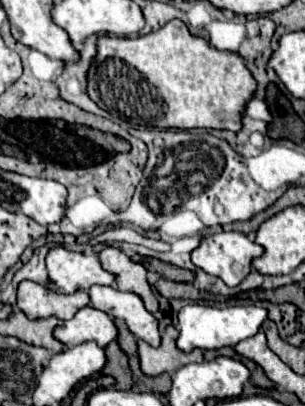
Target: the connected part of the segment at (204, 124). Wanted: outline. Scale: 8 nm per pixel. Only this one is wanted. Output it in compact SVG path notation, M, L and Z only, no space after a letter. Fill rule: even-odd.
M170 20L158 32L150 32L138 38L98 38L98 56L88 72L88 96L112 116L130 122L132 126L156 126L156 128L214 128L232 130L242 128L242 114L246 104L256 92L256 80L236 52L222 52L212 48L204 38L196 38L188 32L182 20Z

